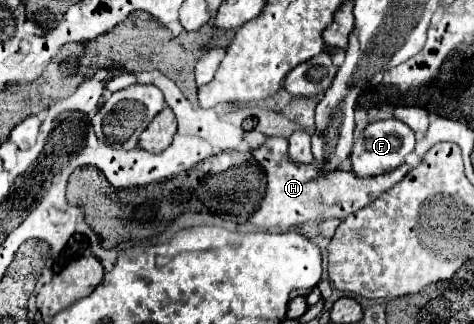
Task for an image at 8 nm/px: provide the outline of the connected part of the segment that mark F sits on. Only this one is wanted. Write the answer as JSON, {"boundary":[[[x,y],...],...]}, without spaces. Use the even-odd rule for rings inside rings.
{"boundary":[[[390,118],[390,120],[378,120],[372,122],[364,128],[362,136],[354,142],[354,150],[350,154],[350,162],[352,162],[352,172],[360,178],[364,176],[378,176],[384,174],[388,170],[394,170],[396,166],[400,166],[406,158],[406,154],[410,154],[414,150],[414,132],[400,120]]]}

